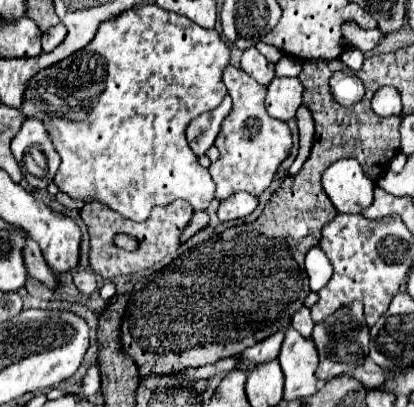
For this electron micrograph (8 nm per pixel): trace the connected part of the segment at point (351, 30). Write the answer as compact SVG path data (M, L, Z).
M345 24L343 32L345 32L345 40L351 46L357 46L363 52L373 50L381 42L381 38L385 38L385 34L379 28L375 28L375 30L363 30L363 28L357 28L355 24Z

